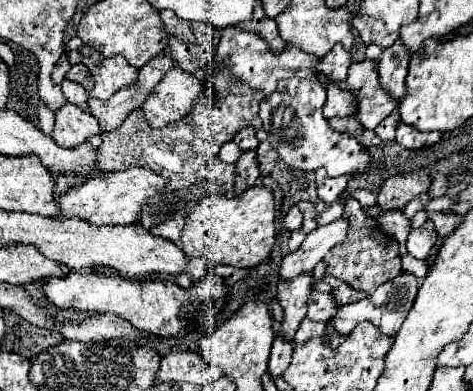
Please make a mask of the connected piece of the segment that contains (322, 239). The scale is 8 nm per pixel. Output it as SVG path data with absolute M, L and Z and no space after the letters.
M344 216L336 218L326 226L318 226L314 232L306 236L306 240L296 252L288 254L282 260L280 278L288 282L302 272L312 272L314 266L326 256L326 252L336 244L340 244L346 238L346 234L348 234L348 218Z

